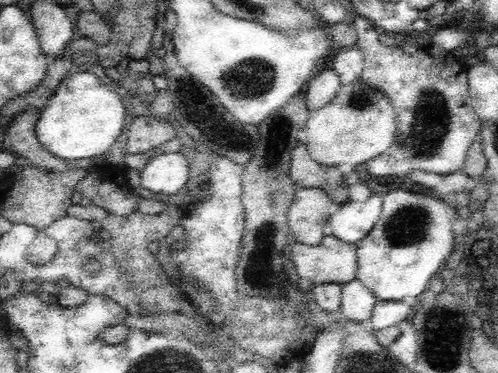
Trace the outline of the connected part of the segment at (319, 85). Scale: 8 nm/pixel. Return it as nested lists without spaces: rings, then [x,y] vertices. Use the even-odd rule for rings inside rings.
[[[328,64],[322,71],[317,71],[308,80],[304,89],[305,103],[308,110],[314,111],[328,104],[341,88],[340,77]]]

